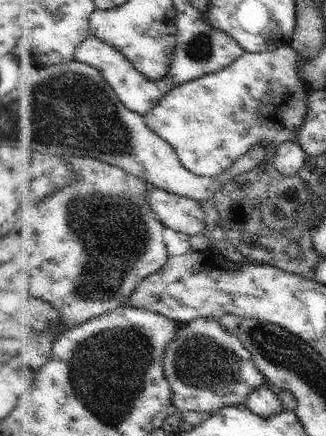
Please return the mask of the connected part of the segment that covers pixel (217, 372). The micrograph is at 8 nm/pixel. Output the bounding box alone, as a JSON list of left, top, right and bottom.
[166,318,270,415]

